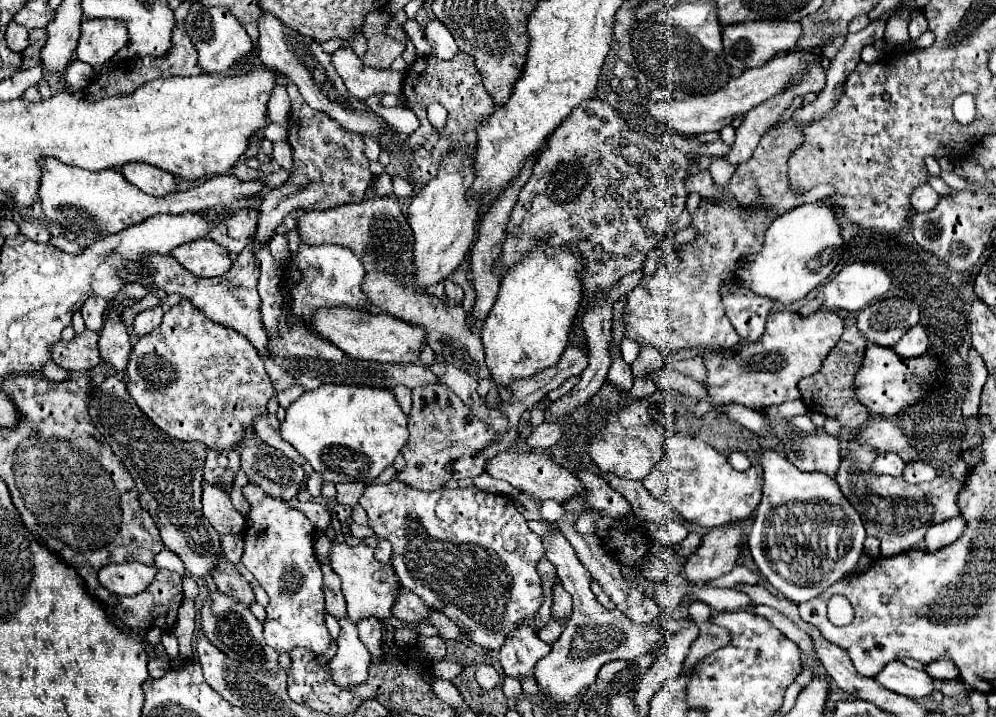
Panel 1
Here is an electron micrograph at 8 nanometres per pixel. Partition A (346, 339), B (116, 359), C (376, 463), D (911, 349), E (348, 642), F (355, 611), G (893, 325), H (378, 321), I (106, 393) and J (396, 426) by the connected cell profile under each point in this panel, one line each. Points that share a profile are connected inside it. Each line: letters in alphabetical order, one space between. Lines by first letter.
A H
B
C J
D
E
F
G
I

